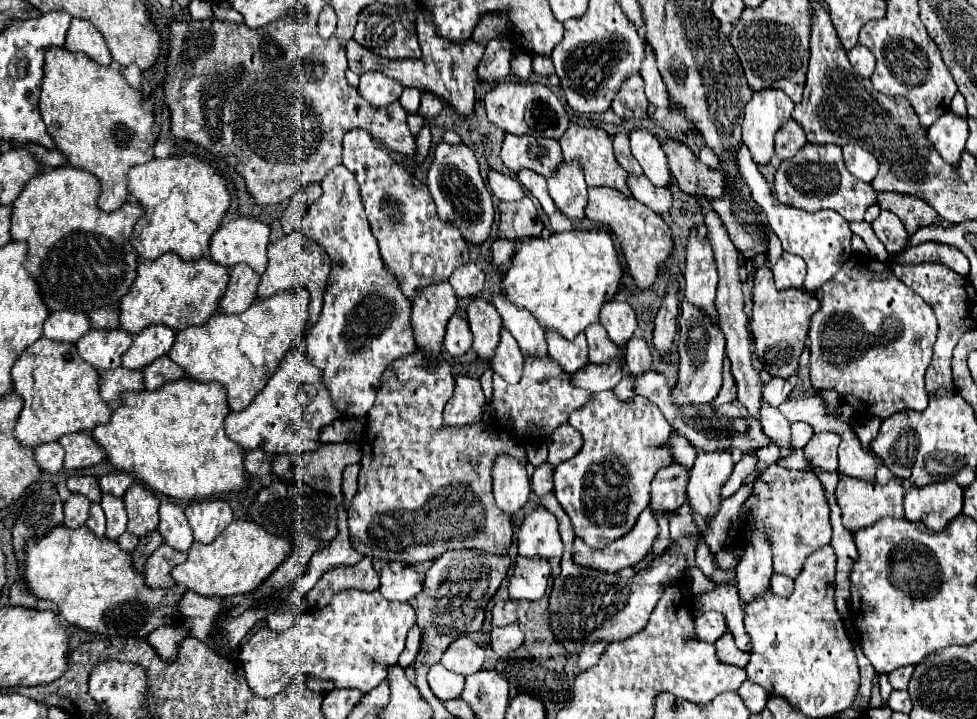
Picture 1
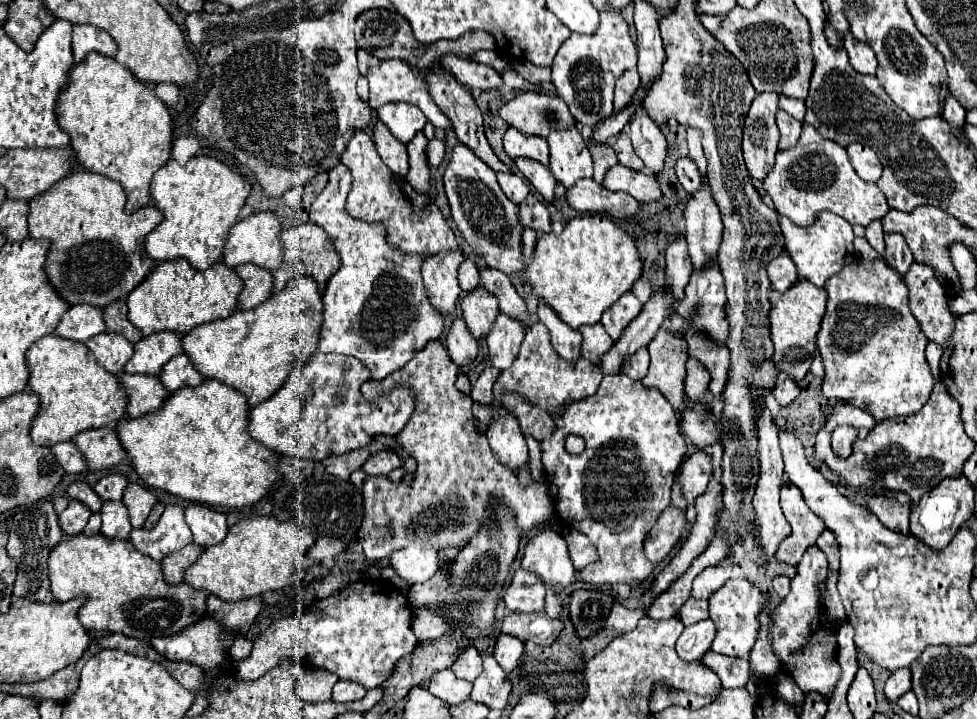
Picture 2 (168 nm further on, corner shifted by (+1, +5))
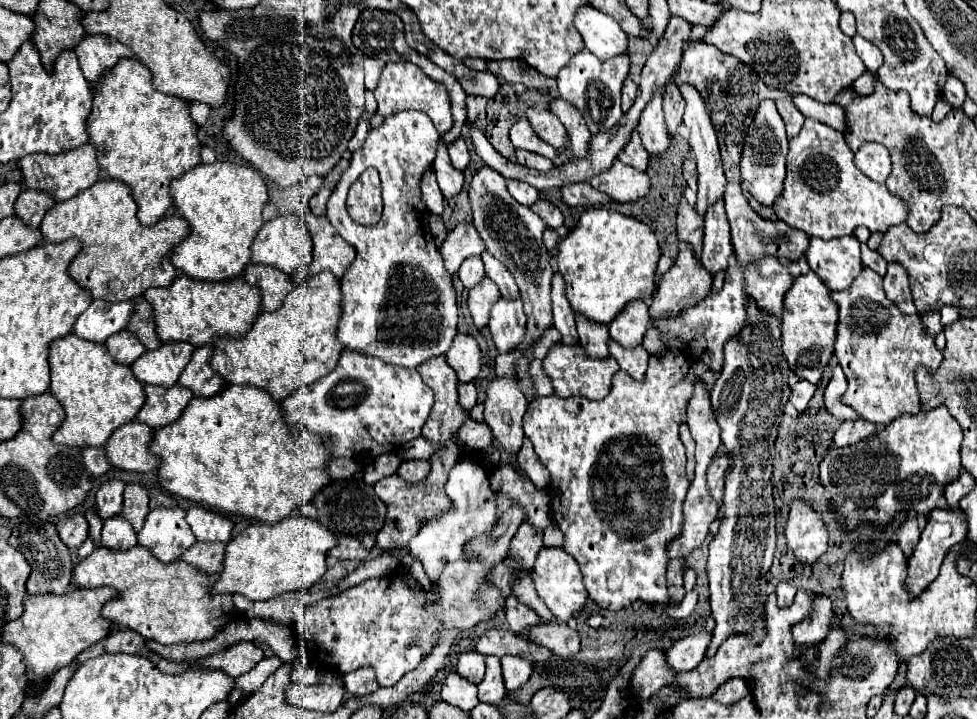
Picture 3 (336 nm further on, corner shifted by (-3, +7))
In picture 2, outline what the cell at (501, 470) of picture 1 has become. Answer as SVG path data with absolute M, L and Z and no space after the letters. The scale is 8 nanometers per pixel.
M499 409L495 413L493 423L487 427L487 439L495 459L503 467L509 467L513 473L525 467L527 443L521 435L517 419L511 413L507 413L505 409Z

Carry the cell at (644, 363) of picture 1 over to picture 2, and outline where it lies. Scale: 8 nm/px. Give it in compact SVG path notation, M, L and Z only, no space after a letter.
M641 347L639 351L635 351L635 355L631 355L623 361L623 373L629 375L631 379L643 379L647 375L647 369L649 369L647 347Z

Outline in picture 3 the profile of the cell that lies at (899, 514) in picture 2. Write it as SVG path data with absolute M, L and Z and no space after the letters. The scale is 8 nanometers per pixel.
M907 519L899 531L897 531L897 543L901 547L901 551L911 557L911 553L915 551L915 545L919 543L919 537L921 537L921 531L917 527L917 521L915 519Z

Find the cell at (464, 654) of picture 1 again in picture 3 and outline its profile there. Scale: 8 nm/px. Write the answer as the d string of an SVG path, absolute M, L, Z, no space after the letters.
M475 649L461 653L459 661L457 661L457 673L475 685L481 683L483 675L485 675L485 657L481 653L477 653Z

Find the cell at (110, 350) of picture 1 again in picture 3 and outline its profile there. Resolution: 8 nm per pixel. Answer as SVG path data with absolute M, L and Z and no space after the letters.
M131 331L115 333L115 337L109 337L105 345L109 349L109 355L121 365L131 365L145 353L143 343Z

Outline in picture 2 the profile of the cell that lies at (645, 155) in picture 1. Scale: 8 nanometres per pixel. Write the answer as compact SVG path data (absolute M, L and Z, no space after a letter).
M643 111L637 113L629 123L629 137L633 141L635 153L643 159L645 171L659 175L663 171L665 155L667 155L667 141L655 121Z

